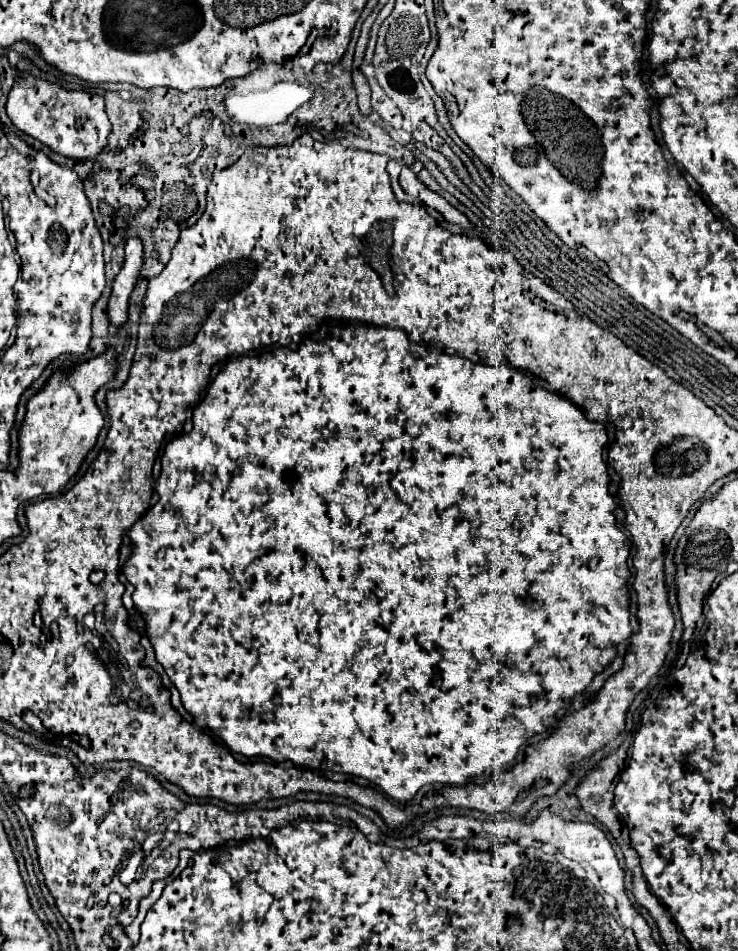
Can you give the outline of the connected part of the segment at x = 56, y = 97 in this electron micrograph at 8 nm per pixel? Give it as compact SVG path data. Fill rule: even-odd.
M27 78L17 82L9 92L7 116L25 134L43 142L51 150L73 160L95 160L107 146L111 122L105 114L103 98L87 92L67 92L45 80L27 84Z

